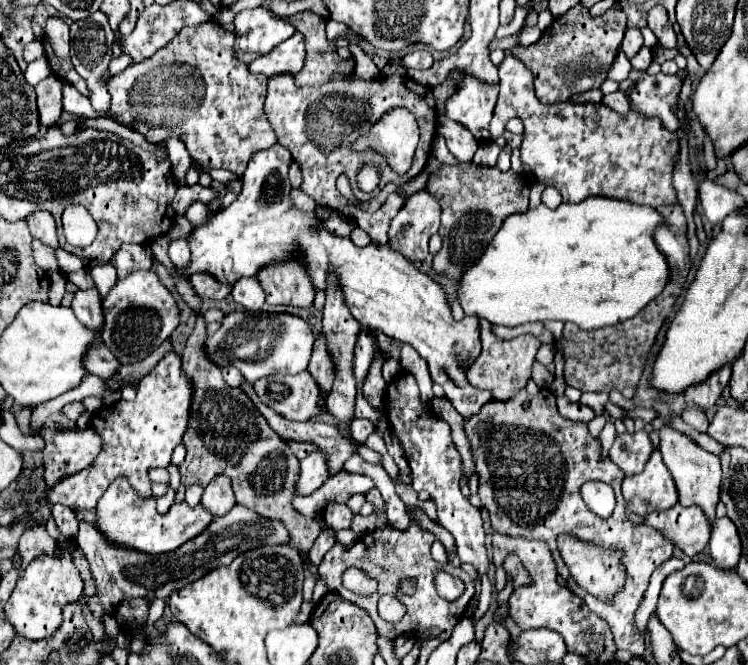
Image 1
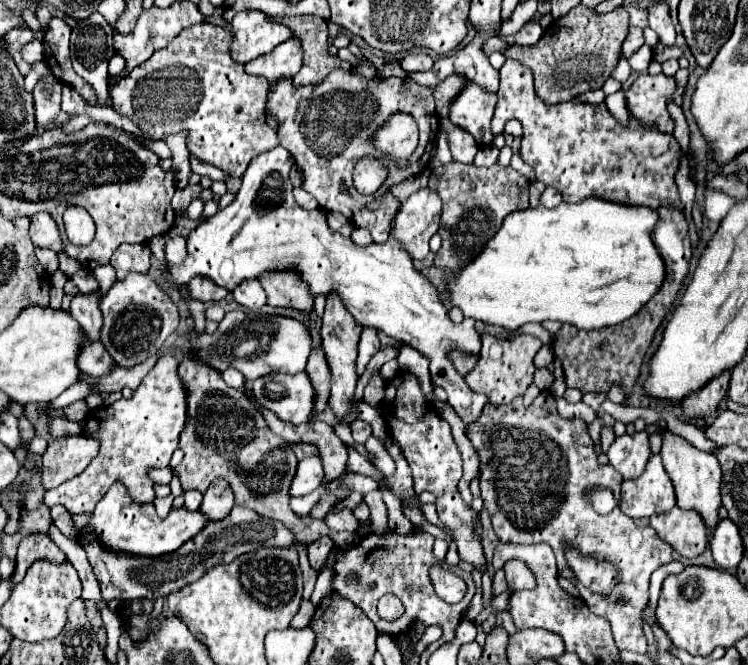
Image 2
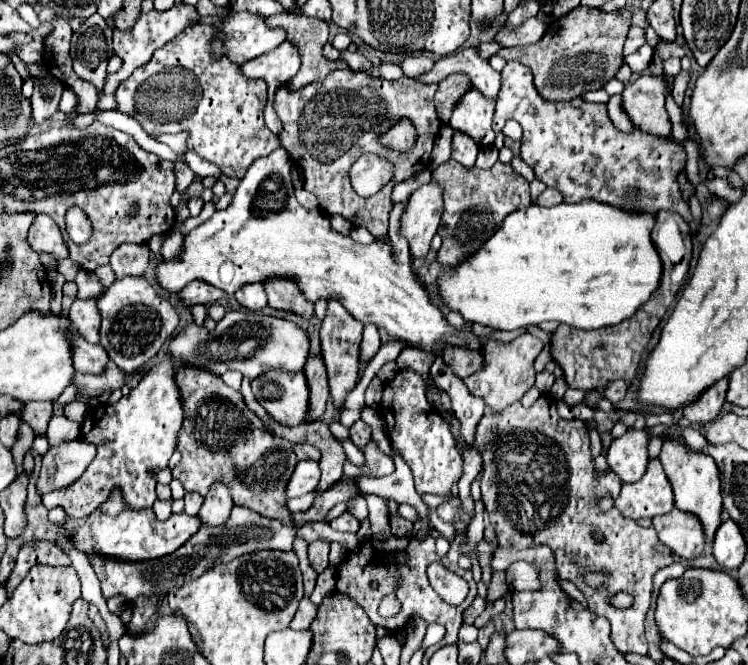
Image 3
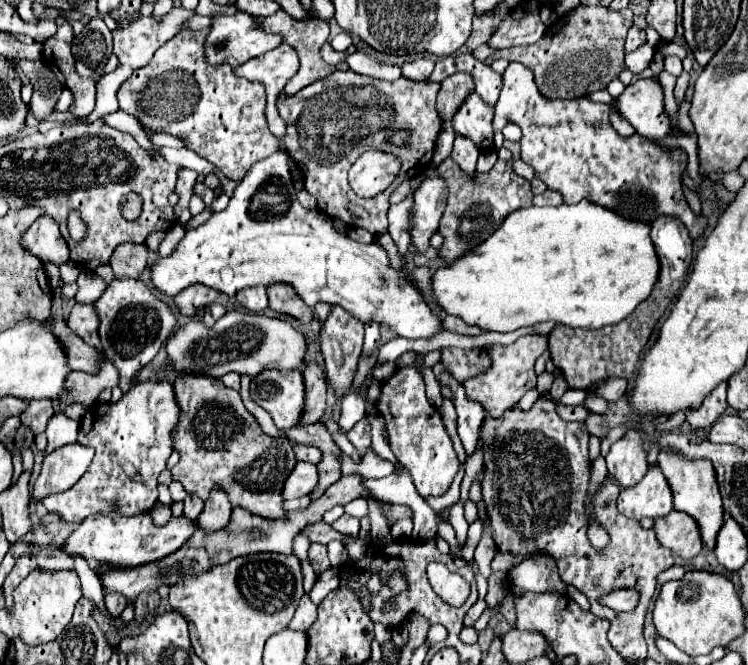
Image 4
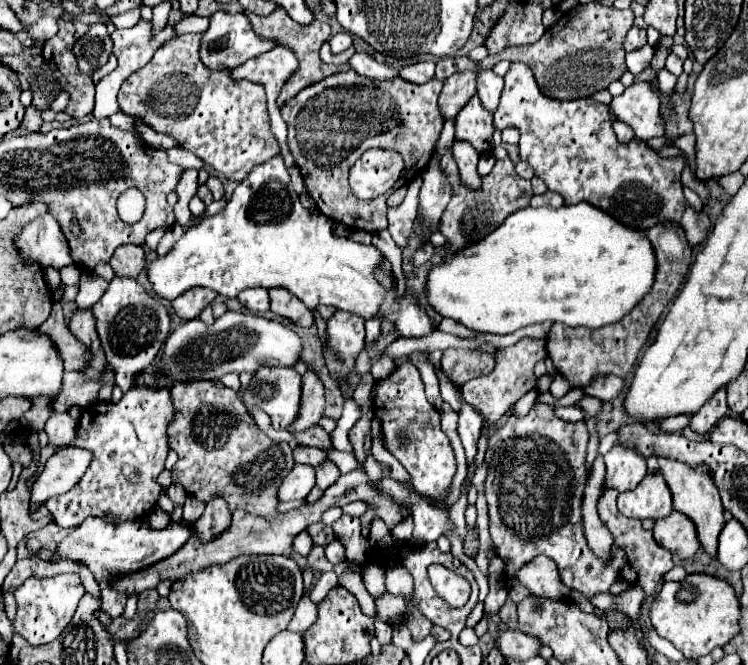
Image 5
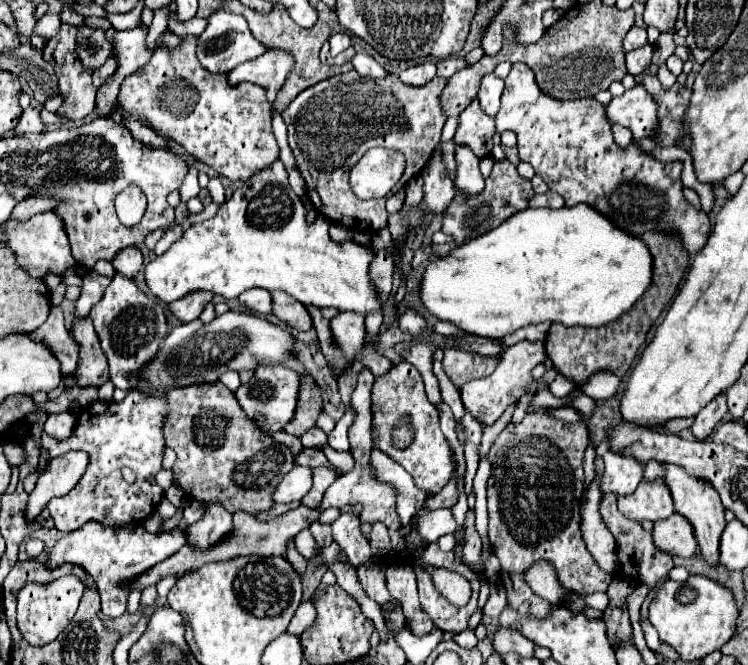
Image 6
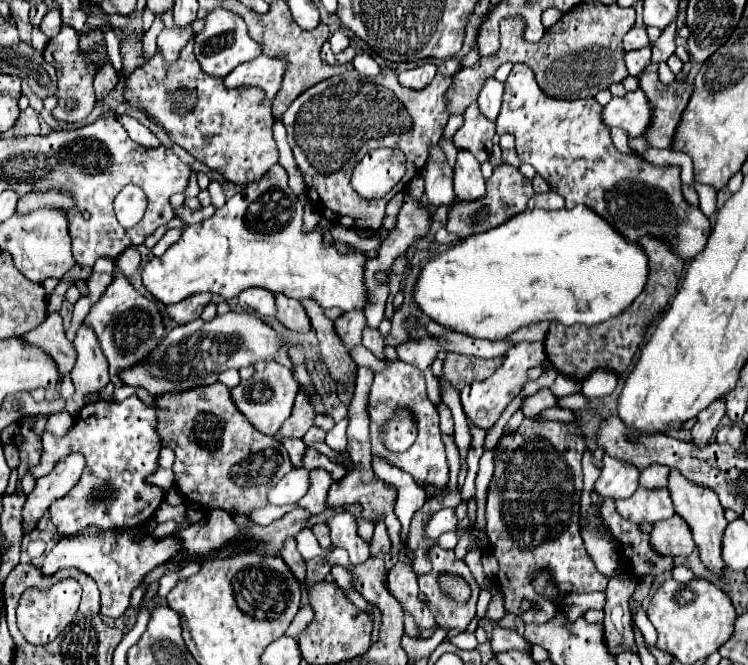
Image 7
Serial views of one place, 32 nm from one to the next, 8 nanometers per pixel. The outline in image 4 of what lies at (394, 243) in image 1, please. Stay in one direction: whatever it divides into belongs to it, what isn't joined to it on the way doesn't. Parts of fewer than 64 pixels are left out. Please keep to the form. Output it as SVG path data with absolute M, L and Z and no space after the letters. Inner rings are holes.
M428 170L428 180L416 190L412 214L410 214L410 240L418 254L424 254L430 246L432 234L438 230L438 222L444 212L444 182L436 176L436 170Z

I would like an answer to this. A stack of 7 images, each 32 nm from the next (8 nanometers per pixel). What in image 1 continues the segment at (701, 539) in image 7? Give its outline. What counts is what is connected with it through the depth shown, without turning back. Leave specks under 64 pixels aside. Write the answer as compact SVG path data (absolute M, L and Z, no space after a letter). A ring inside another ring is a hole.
M656 400L654 402L654 410L658 414L660 420L664 420L664 426L658 430L660 436L660 452L664 458L664 464L668 466L668 470L674 476L676 488L678 488L678 500L684 506L692 506L698 504L700 508L704 508L704 514L714 520L714 510L718 504L718 494L720 494L720 478L722 478L722 470L720 470L720 458L712 456L710 452L706 452L704 448L700 448L690 436L686 436L684 432L678 432L676 428L672 428L670 420L676 416L674 410L664 402L664 400Z

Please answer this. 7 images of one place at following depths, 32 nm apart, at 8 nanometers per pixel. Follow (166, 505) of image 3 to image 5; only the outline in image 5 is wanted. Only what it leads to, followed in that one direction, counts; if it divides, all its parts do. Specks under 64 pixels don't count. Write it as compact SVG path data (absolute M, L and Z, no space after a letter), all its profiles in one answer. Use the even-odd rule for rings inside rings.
M156 506L148 518L148 524L152 524L154 528L164 528L170 522L170 514L166 514L160 506Z

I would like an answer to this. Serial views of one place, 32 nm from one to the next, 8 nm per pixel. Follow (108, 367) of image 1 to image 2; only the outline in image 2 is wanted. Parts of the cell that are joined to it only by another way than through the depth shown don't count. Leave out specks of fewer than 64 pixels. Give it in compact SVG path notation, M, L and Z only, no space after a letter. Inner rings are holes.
M102 342L84 344L84 352L80 352L80 368L88 376L106 376L112 372L116 362L108 354Z

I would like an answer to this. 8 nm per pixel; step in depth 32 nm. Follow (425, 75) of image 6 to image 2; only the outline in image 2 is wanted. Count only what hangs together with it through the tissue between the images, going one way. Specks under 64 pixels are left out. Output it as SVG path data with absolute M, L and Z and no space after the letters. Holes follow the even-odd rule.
M418 52L418 54L408 54L400 66L406 70L406 72L422 72L422 70L428 70L432 68L434 60L426 54L426 52Z

